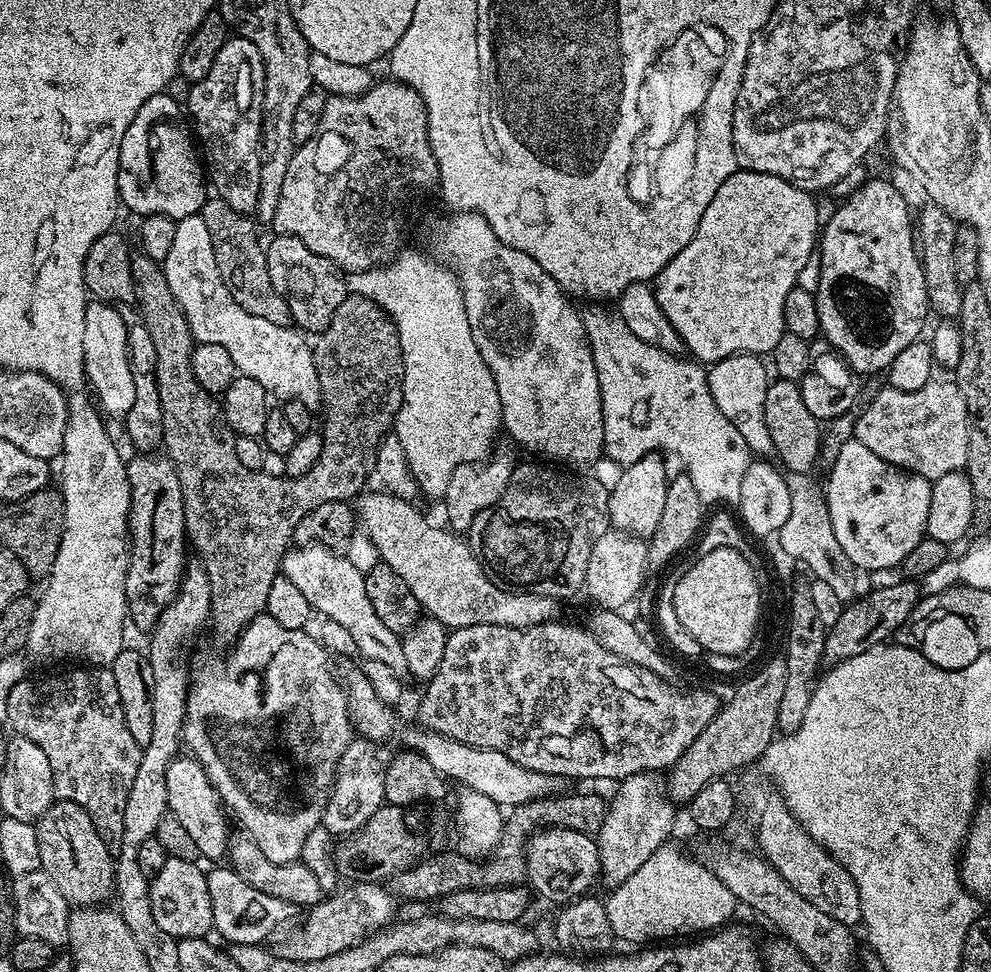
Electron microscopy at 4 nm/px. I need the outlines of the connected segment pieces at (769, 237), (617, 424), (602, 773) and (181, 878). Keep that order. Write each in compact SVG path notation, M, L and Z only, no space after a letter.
M738 170L727 176L722 182L722 186L718 186L714 198L710 198L710 206L706 206L706 210L698 222L694 238L690 238L690 242L686 242L686 246L682 246L682 250L678 250L678 254L674 254L674 258L670 258L670 262L660 271L660 275L654 281L654 289L662 313L666 314L671 326L674 326L674 330L680 335L685 349L688 352L692 351L691 355L697 361L715 362L744 353L771 354L774 346L778 346L778 338L782 338L782 334L785 332L782 306L786 302L786 294L790 294L790 290L797 287L796 279L799 276L799 271L808 260L813 259L818 248L818 233L821 231L822 225L819 222L816 207L817 201L814 199L813 193L794 187L789 180L761 172Z
M600 302L589 305L588 309L583 309L582 319L594 366L598 370L604 419L603 455L609 456L619 466L627 466L638 462L638 458L659 450L665 457L673 456L684 467L681 469L690 478L690 482L694 482L694 490L698 490L705 505L712 506L715 500L721 500L724 503L721 505L724 506L739 505L739 491L750 463L750 451L742 435L715 405L708 385L707 371L691 359L682 360L679 355L664 352L636 338L622 317L611 307L608 309L608 306Z
M553 618L546 624L530 626L529 628L511 628L510 626L466 626L448 632L446 650L442 654L442 662L431 680L427 681L428 693L420 700L421 725L427 726L431 731L445 736L451 740L461 740L463 744L478 746L479 748L493 748L506 758L510 758L518 766L526 770L542 772L547 776L563 778L563 776L581 776L584 780L613 780L619 782L628 776L650 772L659 773L672 767L672 763L678 759L706 730L706 726L716 717L720 710L721 701L716 700L712 692L703 692L696 688L693 692L679 692L669 681L655 676L650 670L642 670L622 658L618 654L610 654L606 646L600 644L600 639L587 627L579 628L576 624L559 624L559 619Z
M168 857L166 866L158 870L158 874L150 880L150 906L154 910L154 918L166 934L185 940L191 936L207 937L213 931L212 911L210 910L210 890L208 889L208 877L205 869L194 860Z

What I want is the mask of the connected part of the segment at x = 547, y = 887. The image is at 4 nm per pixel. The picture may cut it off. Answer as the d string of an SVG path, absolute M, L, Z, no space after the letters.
M542 828L532 833L525 847L527 879L540 896L548 900L571 902L587 893L600 874L600 853L589 833L569 828Z

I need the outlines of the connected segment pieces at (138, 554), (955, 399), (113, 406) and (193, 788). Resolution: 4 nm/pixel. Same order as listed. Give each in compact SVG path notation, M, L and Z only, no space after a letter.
M136 454L133 460L127 461L128 485L132 491L132 505L128 511L128 526L130 529L130 559L126 574L126 598L128 599L128 614L131 623L140 628L155 629L156 621L167 604L176 599L180 588L180 580L186 571L184 560L184 544L186 548L186 533L184 531L184 499L182 486L178 482L176 468L164 454Z
M936 378L922 386L922 390L907 392L887 386L881 388L864 409L859 409L855 440L862 442L870 454L878 454L878 458L890 462L895 468L913 472L929 482L965 467L968 415L966 402L962 402L962 394L955 383L948 381L947 384Z
M91 299L86 310L83 335L83 366L85 381L94 388L99 407L112 418L122 420L134 406L134 376L128 360L128 327L119 309L107 301Z
M180 754L170 762L166 770L166 794L168 811L182 822L182 827L189 832L190 838L198 846L201 857L208 862L220 862L225 859L230 843L226 809L220 795L214 790L206 770L191 755Z

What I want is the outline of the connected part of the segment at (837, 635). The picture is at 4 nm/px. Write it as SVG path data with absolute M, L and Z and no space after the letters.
M904 578L901 584L888 584L865 591L865 596L845 603L841 616L827 629L824 637L824 657L828 662L854 658L854 654L862 654L866 650L883 645L887 638L895 637L898 626L906 622L908 615L916 608L916 601L921 599L913 581Z

